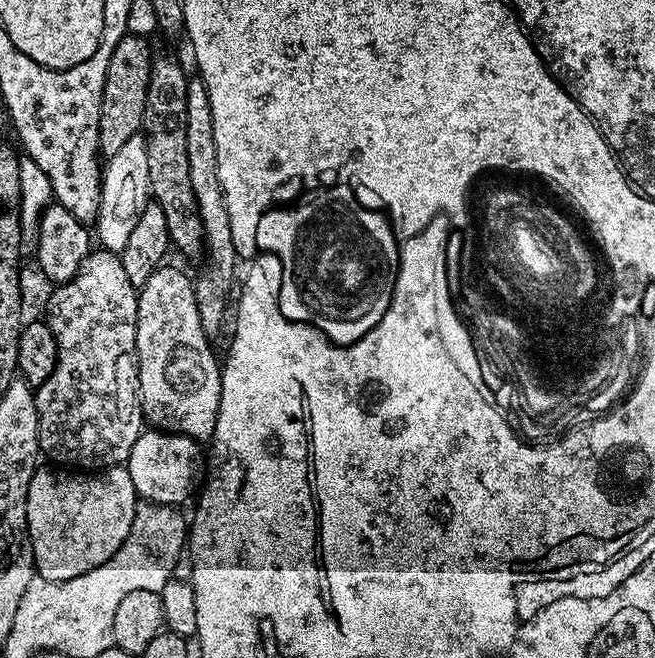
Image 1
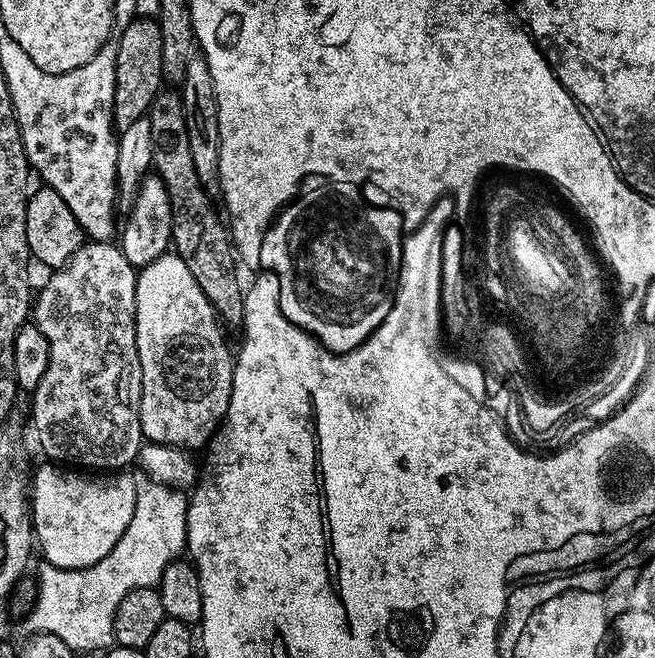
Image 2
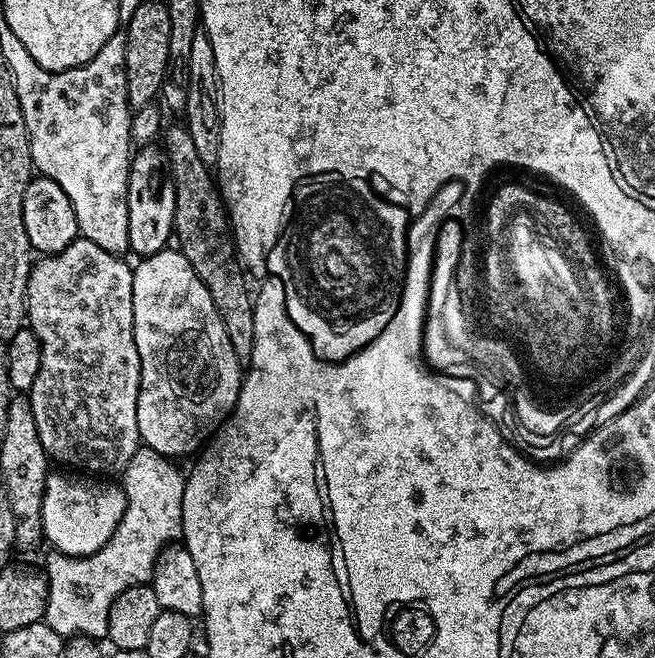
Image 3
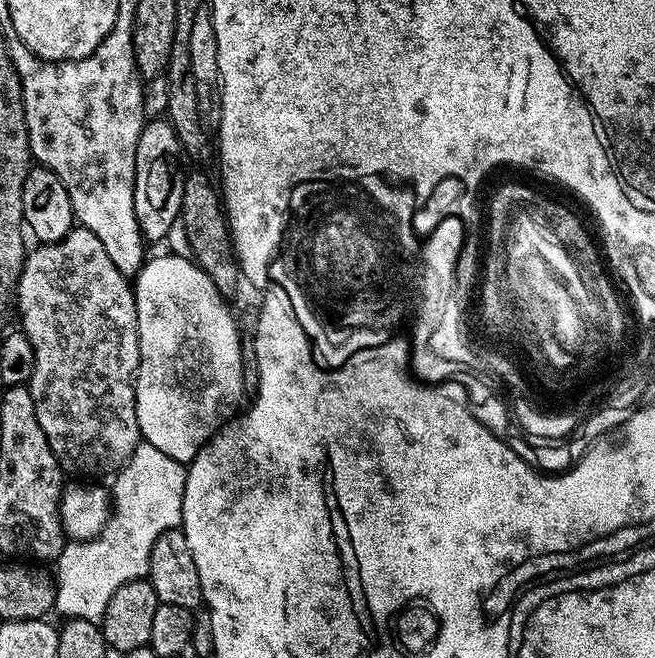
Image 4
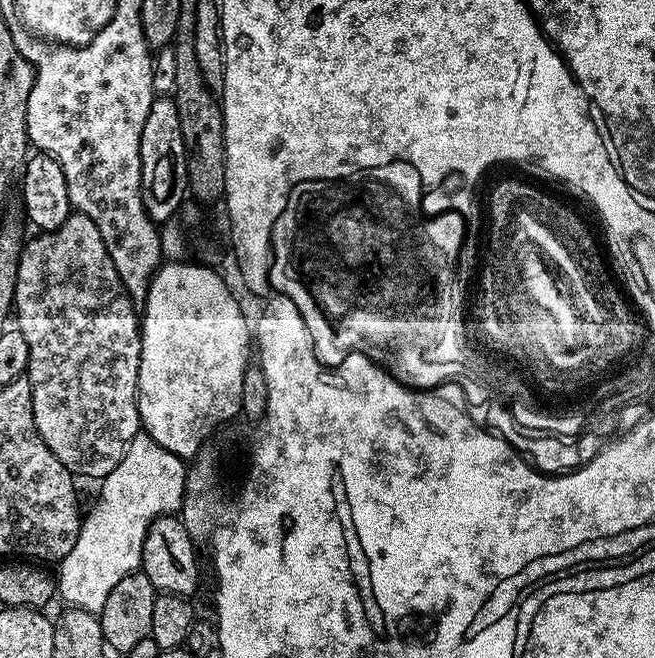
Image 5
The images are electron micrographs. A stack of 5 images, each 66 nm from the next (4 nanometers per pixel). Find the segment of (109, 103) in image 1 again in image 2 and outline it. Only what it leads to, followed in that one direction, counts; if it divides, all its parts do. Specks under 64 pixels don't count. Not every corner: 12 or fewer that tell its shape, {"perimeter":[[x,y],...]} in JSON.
{"perimeter":[[159,19],[123,25],[112,119],[145,119],[165,83]]}

